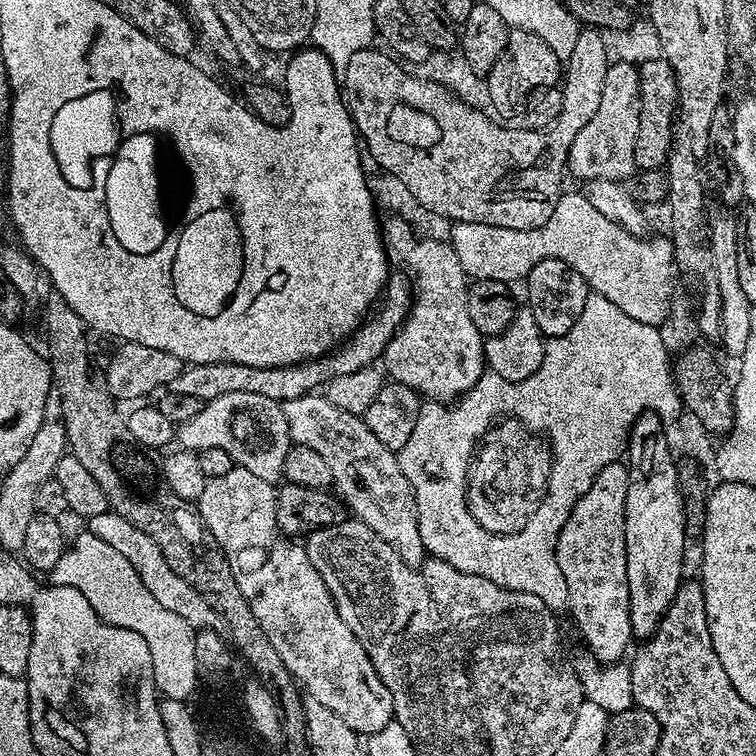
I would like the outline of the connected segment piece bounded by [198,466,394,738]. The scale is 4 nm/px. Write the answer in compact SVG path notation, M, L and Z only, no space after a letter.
M234 466L222 474L222 478L205 483L198 501L200 519L204 521L207 535L218 545L223 559L228 561L234 582L238 590L242 590L242 598L246 598L258 626L262 626L266 638L270 638L270 646L278 650L293 681L299 682L303 691L322 702L322 706L334 710L350 730L367 738L394 720L392 695L382 678L378 678L362 642L358 642L350 626L342 622L330 590L326 590L326 582L322 582L318 570L314 570L307 551L301 545L299 548L296 545L299 543L285 536L276 525L276 493L273 485L250 474L250 470Z

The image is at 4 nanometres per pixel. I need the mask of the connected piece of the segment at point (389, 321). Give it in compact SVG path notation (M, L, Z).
M400 270L389 275L387 285L371 315L360 327L353 330L351 336L339 348L333 348L327 356L319 356L317 360L307 360L301 364L273 368L242 366L242 362L189 364L181 370L178 378L174 378L170 390L174 394L187 394L190 398L198 398L205 402L222 398L222 394L259 394L262 398L285 402L302 398L313 390L323 389L342 374L354 374L354 370L373 367L383 357L390 338L408 316L410 292L406 287L406 280L404 284L403 275L405 276L405 273Z

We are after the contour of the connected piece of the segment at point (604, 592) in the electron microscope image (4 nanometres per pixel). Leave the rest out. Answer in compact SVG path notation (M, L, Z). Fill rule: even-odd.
M615 462L606 467L594 478L586 494L578 498L566 526L558 534L556 557L558 570L566 578L566 589L569 590L567 611L572 612L572 620L584 639L583 647L591 652L600 666L621 663L629 655L628 643L633 643L630 626L630 592L626 582L626 490L630 472L623 463Z

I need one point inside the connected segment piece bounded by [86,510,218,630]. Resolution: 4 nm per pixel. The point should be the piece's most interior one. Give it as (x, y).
(141, 551)

